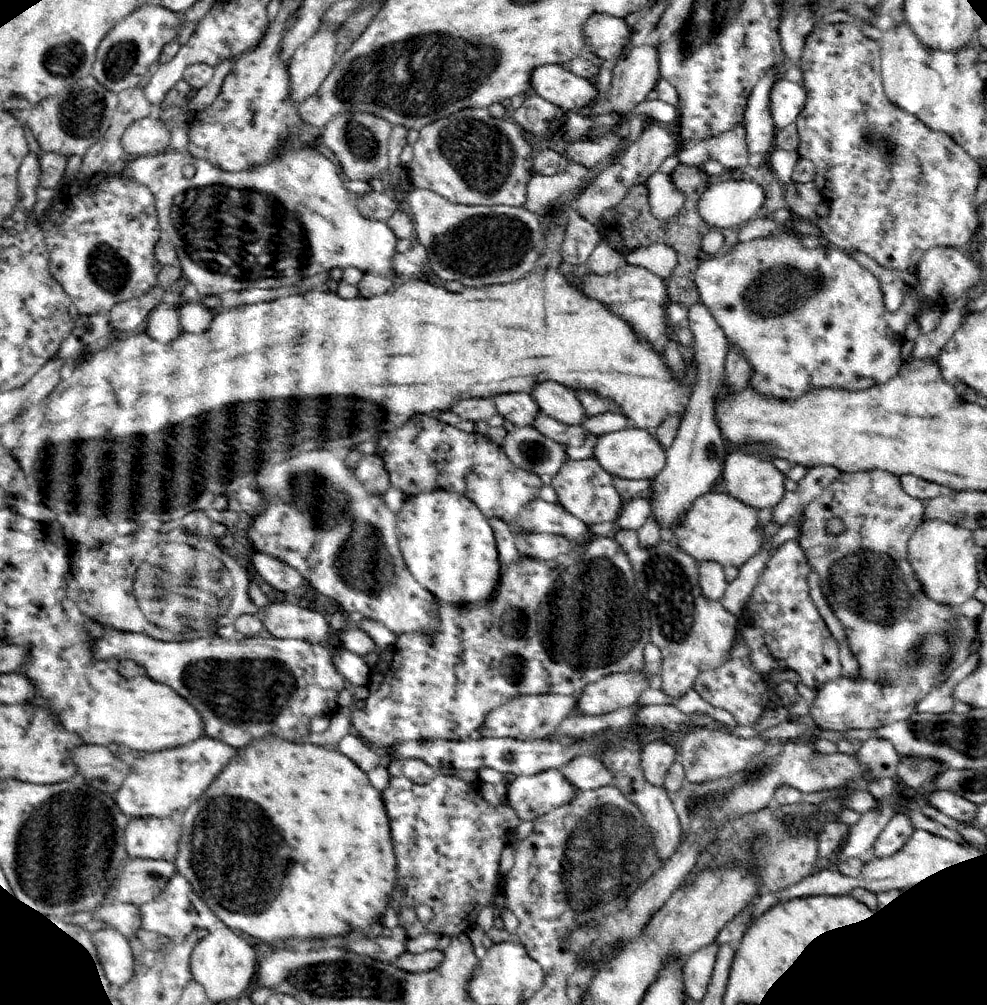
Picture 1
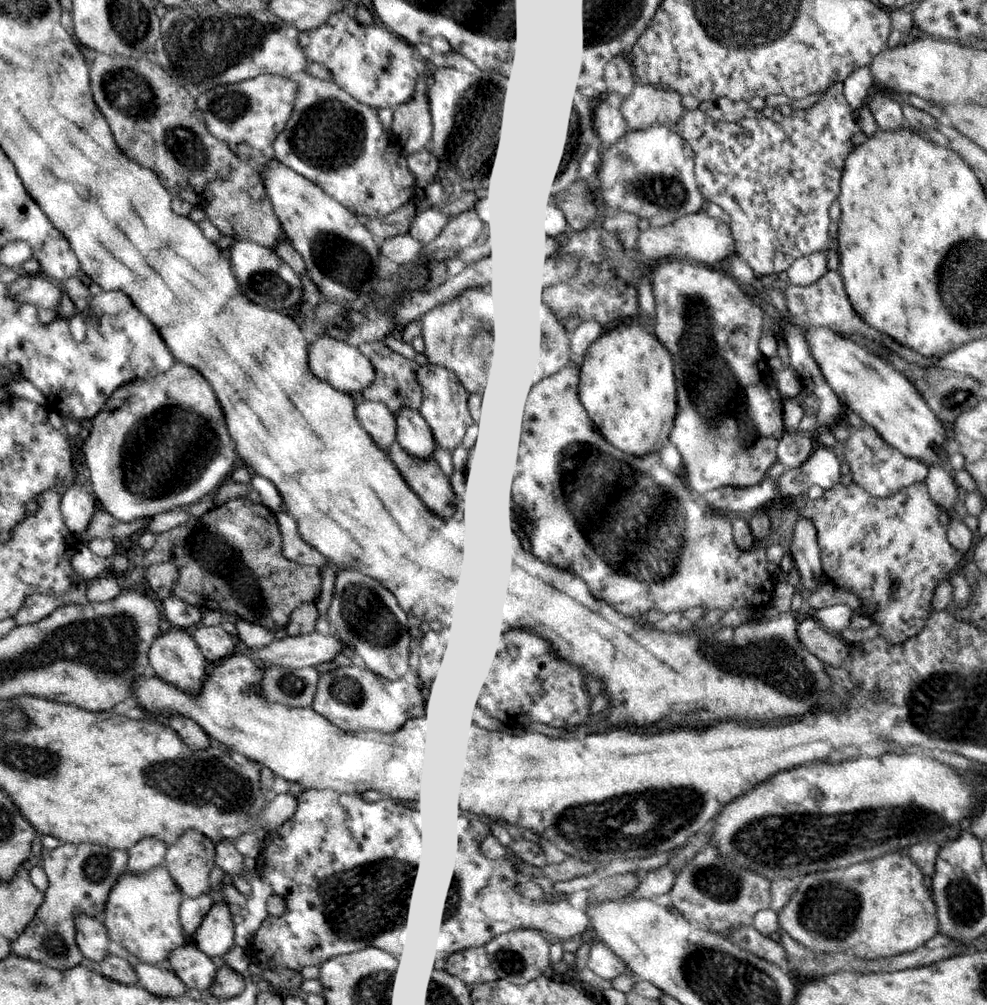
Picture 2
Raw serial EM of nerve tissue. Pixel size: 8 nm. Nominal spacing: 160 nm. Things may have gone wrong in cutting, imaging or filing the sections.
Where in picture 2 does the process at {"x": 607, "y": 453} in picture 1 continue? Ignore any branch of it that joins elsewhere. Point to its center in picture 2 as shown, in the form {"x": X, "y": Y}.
{"x": 347, "y": 368}

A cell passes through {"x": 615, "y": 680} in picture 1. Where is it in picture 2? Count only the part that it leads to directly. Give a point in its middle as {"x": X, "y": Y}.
{"x": 698, "y": 238}

